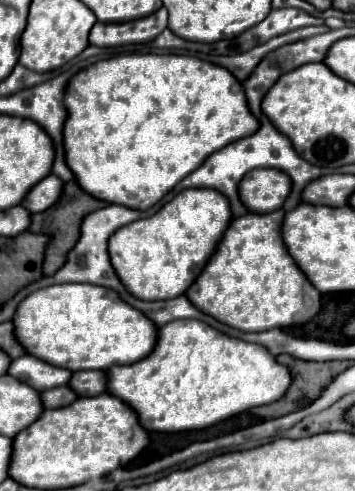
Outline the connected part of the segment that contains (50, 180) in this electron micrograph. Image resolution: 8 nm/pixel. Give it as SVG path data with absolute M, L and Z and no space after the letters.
M49 174L27 192L27 196L21 200L21 206L27 208L31 214L43 212L59 200L61 190L63 190L63 182L55 174Z

